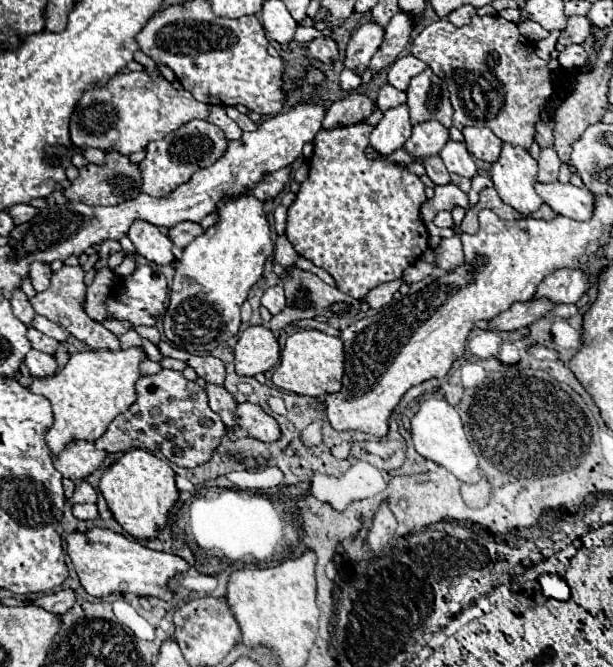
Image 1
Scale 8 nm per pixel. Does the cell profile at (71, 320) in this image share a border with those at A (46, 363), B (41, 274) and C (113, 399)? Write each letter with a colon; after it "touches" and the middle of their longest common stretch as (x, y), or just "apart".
A: apart
B: touches (48, 286)
C: touches (105, 348)

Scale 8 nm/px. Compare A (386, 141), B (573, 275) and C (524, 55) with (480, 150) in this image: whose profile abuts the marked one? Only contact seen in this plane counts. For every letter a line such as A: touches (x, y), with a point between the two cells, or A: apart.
A: apart
B: apart
C: touches (488, 129)

